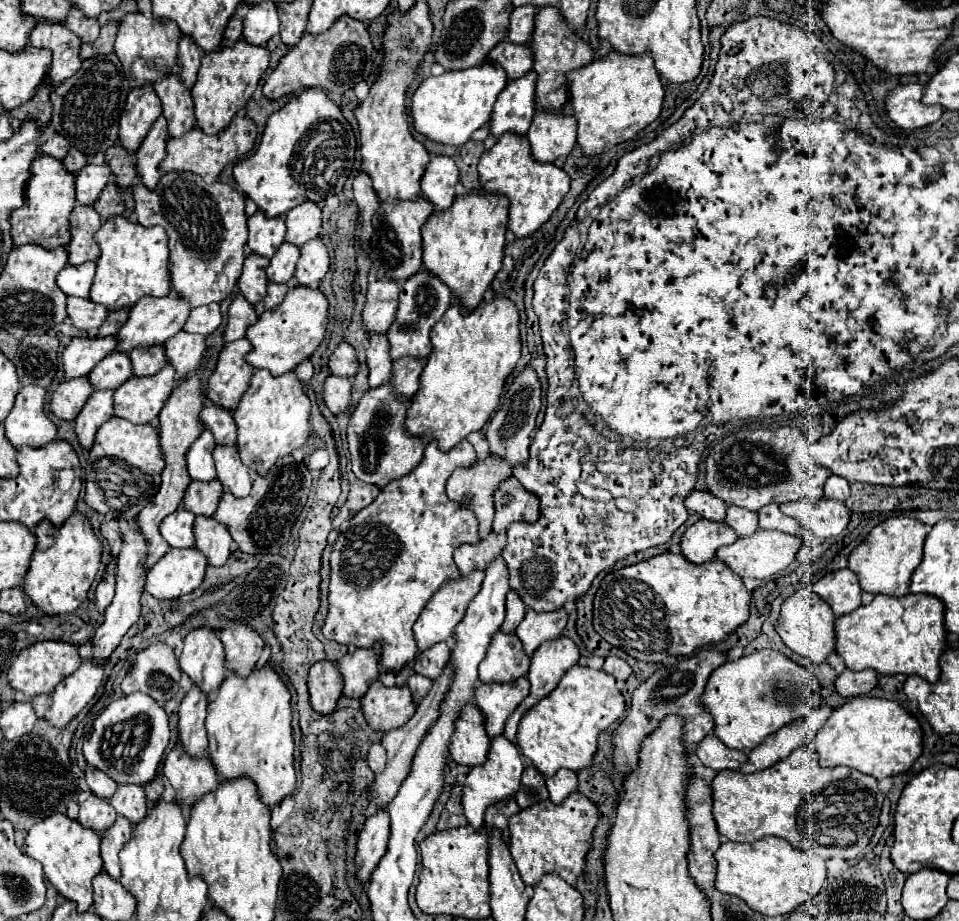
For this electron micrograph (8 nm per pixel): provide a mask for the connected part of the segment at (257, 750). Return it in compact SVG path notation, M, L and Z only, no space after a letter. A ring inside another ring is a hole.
M271 666L253 670L247 680L229 674L219 686L219 692L209 700L205 728L209 738L209 760L221 780L235 780L241 776L253 780L259 800L269 810L295 792L291 694L283 678Z

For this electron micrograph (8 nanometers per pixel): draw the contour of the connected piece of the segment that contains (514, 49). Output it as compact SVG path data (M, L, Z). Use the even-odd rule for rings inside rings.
M507 40L499 42L489 52L487 60L499 64L505 70L507 80L517 80L527 72L531 72L531 48L519 44L507 44Z

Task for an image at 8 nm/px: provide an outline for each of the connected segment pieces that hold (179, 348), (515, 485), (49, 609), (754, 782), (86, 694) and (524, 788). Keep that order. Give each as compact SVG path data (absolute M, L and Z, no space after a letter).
M177 332L165 344L167 362L175 368L175 380L183 380L195 368L199 368L201 358L205 352L205 336L195 336L187 332Z
M509 476L493 492L495 500L495 522L493 532L509 528L515 520L535 522L539 518L539 498L533 492L527 492L519 480Z
M81 514L67 518L61 528L53 528L51 522L45 520L33 530L33 534L35 550L23 584L27 598L47 616L75 612L87 598L87 592L97 576L101 562L101 540Z
M801 746L793 750L787 758L779 760L771 768L759 770L755 774L741 774L733 770L723 770L711 784L713 788L713 818L717 822L717 832L721 840L731 842L755 842L763 836L777 836L787 840L791 846L809 850L823 860L827 858L855 858L873 836L879 824L879 812L883 804L883 792L877 788L873 776L861 774L847 766L821 768L819 754L815 746Z
M85 660L75 674L71 674L67 680L61 680L55 686L53 702L49 710L43 714L43 718L55 728L63 728L95 696L101 680L103 680L103 666L95 668L91 660Z
M527 766L521 776L521 786L515 792L515 800L517 800L519 808L527 808L529 804L535 804L545 798L549 798L549 796L547 796L543 774L539 774L533 766Z

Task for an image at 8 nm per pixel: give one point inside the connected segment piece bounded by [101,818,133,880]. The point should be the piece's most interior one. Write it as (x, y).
(113, 840)

